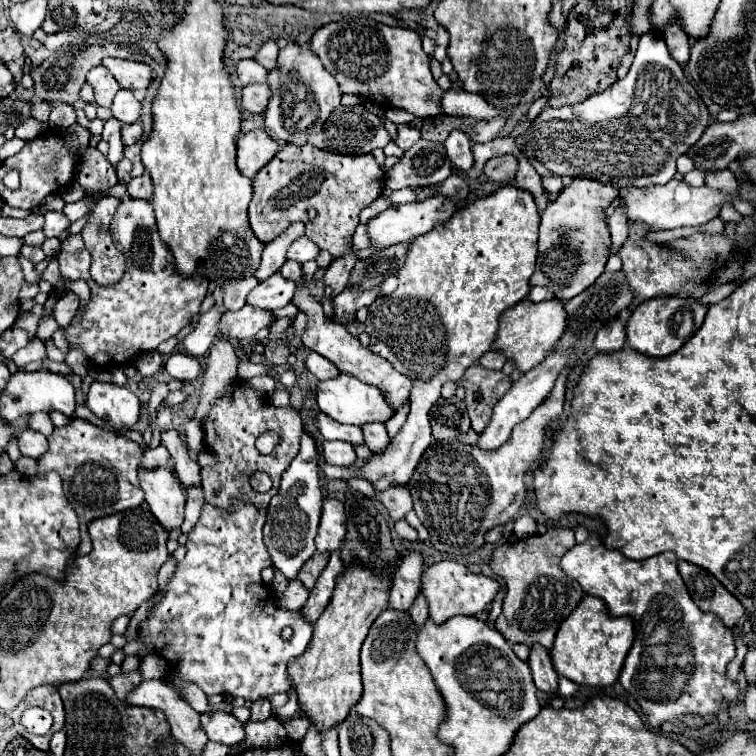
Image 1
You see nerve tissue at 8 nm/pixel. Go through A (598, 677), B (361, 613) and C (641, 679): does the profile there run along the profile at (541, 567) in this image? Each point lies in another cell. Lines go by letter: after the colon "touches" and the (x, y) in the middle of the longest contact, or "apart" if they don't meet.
A: touches (563, 621)
B: apart
C: touches (567, 574)

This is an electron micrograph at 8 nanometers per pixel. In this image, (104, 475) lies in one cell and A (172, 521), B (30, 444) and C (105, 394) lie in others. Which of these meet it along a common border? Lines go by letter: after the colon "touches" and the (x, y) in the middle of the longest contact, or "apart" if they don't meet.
A: touches (139, 483)
B: touches (47, 450)
C: touches (116, 431)

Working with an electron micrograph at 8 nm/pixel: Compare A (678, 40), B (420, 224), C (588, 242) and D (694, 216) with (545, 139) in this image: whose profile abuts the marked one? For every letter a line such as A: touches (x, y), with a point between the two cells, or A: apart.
A: touches (669, 54)
B: apart
C: touches (596, 180)
D: touches (647, 185)

